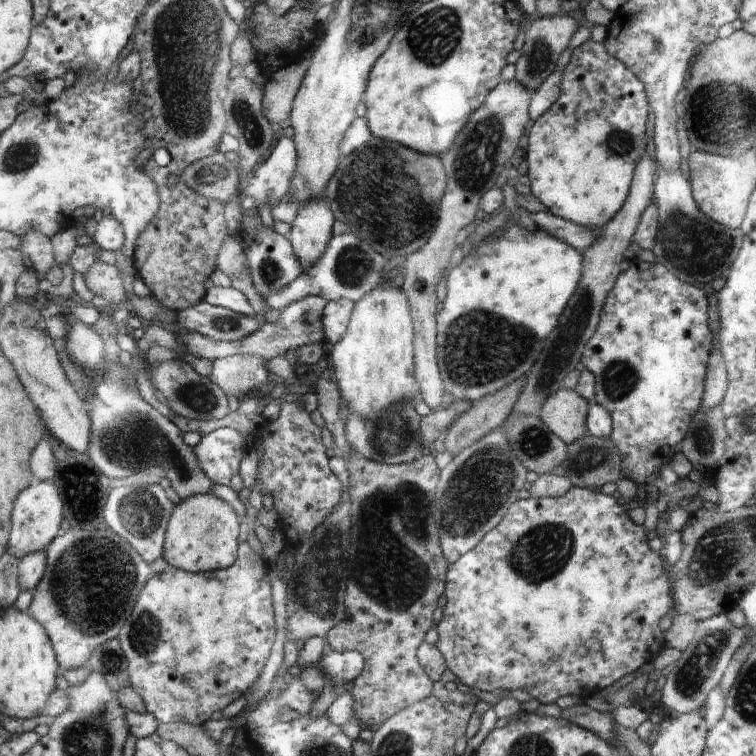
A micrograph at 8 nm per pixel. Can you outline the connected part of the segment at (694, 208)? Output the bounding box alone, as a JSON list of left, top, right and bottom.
[651,167,743,286]

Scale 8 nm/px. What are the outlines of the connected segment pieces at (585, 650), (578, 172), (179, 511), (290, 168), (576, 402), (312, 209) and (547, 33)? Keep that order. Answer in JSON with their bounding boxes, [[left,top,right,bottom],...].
[[436,486,672,710],[523,38,648,228],[164,492,238,573],[241,134,298,206],[539,388,590,445],[287,196,334,273],[515,13,578,90]]

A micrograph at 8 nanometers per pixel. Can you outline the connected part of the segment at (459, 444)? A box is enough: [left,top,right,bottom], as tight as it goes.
[442,375,526,457]

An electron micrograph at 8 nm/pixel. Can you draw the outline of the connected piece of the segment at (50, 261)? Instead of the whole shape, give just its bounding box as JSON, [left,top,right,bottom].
[23,231,59,275]

